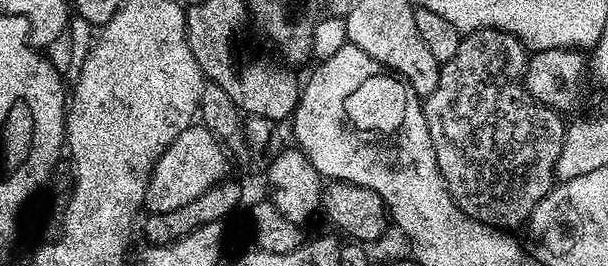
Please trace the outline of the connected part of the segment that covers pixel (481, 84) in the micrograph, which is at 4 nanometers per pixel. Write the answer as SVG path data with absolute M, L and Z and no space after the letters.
M473 30L464 35L461 43L455 51L455 56L447 60L441 68L439 84L435 92L431 92L424 99L425 119L427 120L427 132L431 132L431 144L435 148L435 160L439 164L439 172L445 181L445 187L449 195L455 200L455 204L467 216L479 220L487 226L492 226L502 232L513 232L516 226L524 227L529 221L529 214L547 196L547 192L555 185L554 170L556 162L560 158L560 149L563 148L566 123L561 123L562 115L549 106L544 106L539 100L535 100L527 92L525 87L525 63L527 61L527 47L519 41L514 34L508 34L502 30Z

